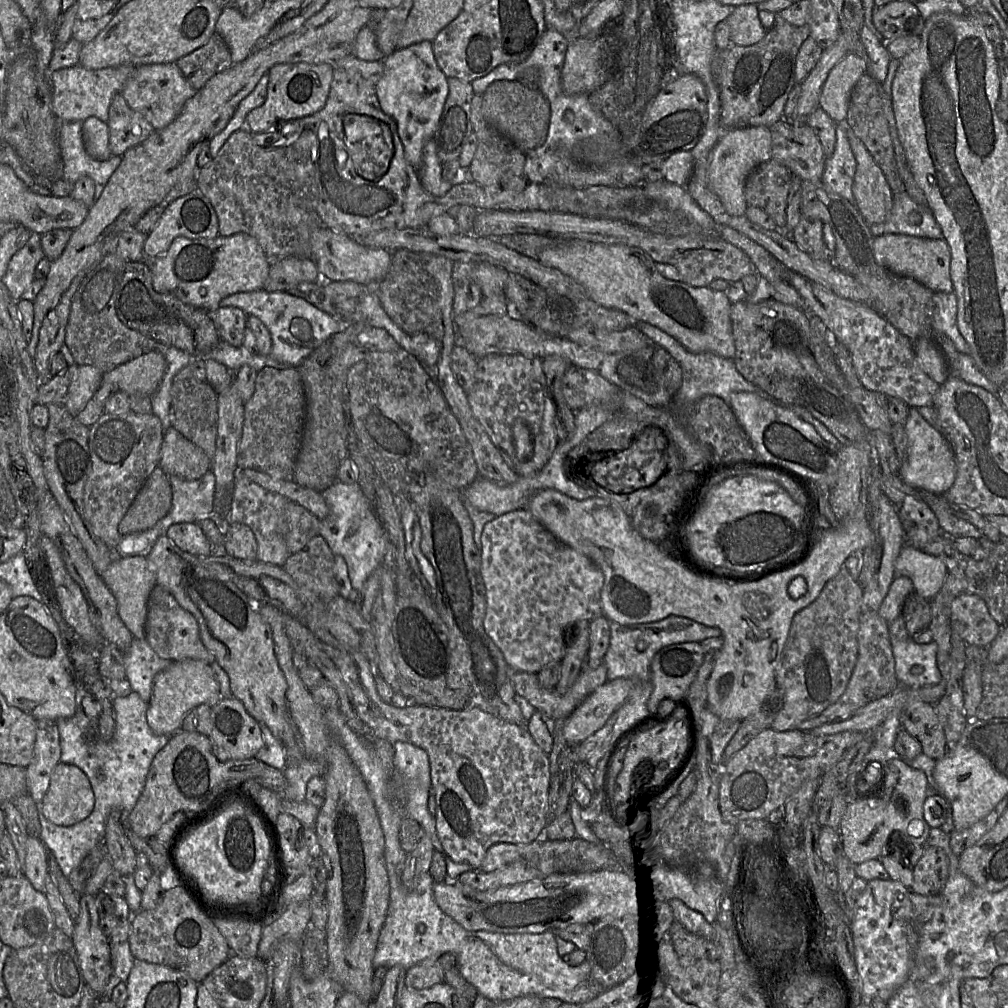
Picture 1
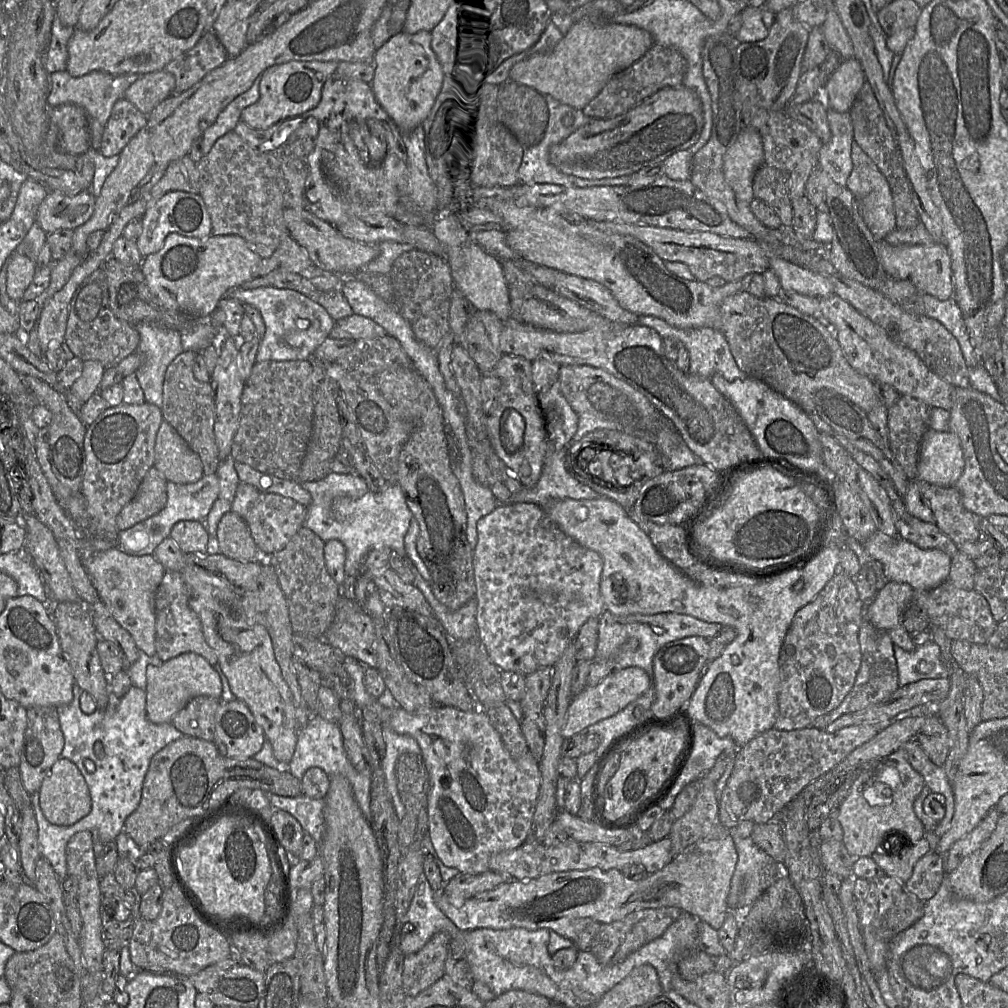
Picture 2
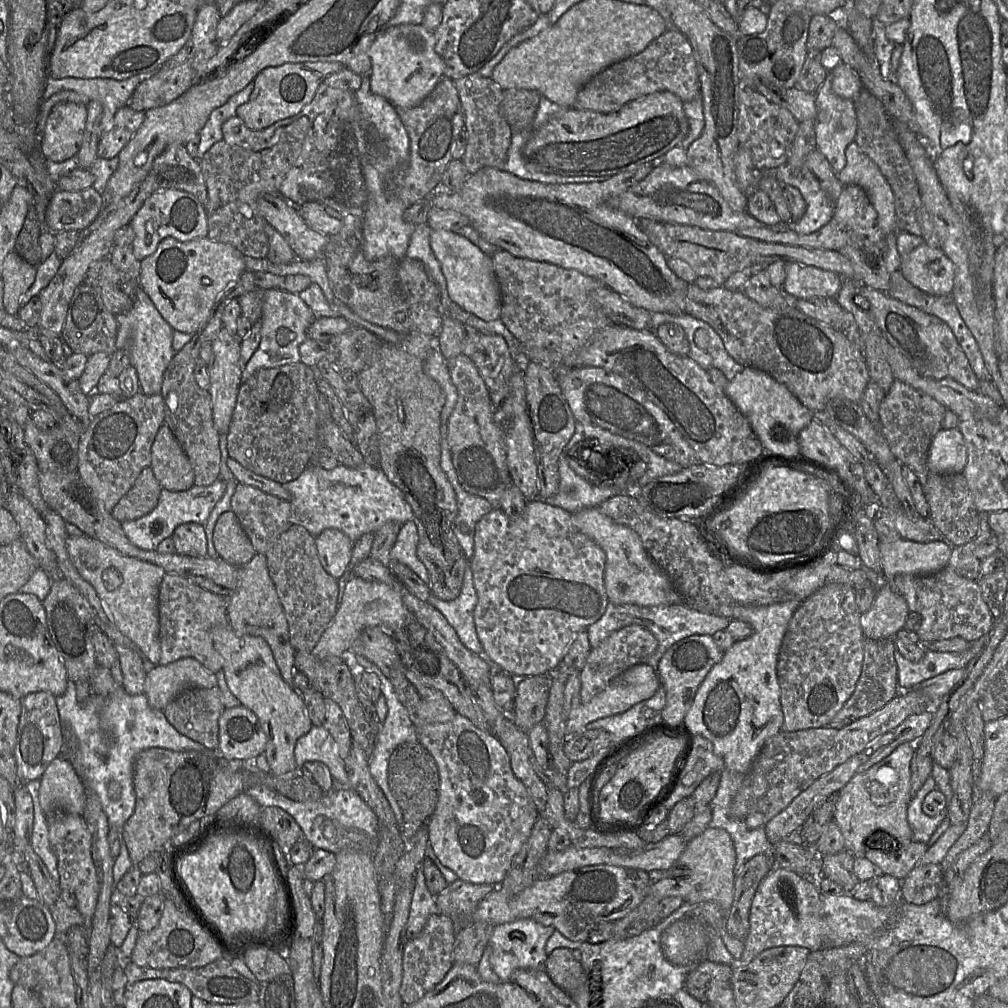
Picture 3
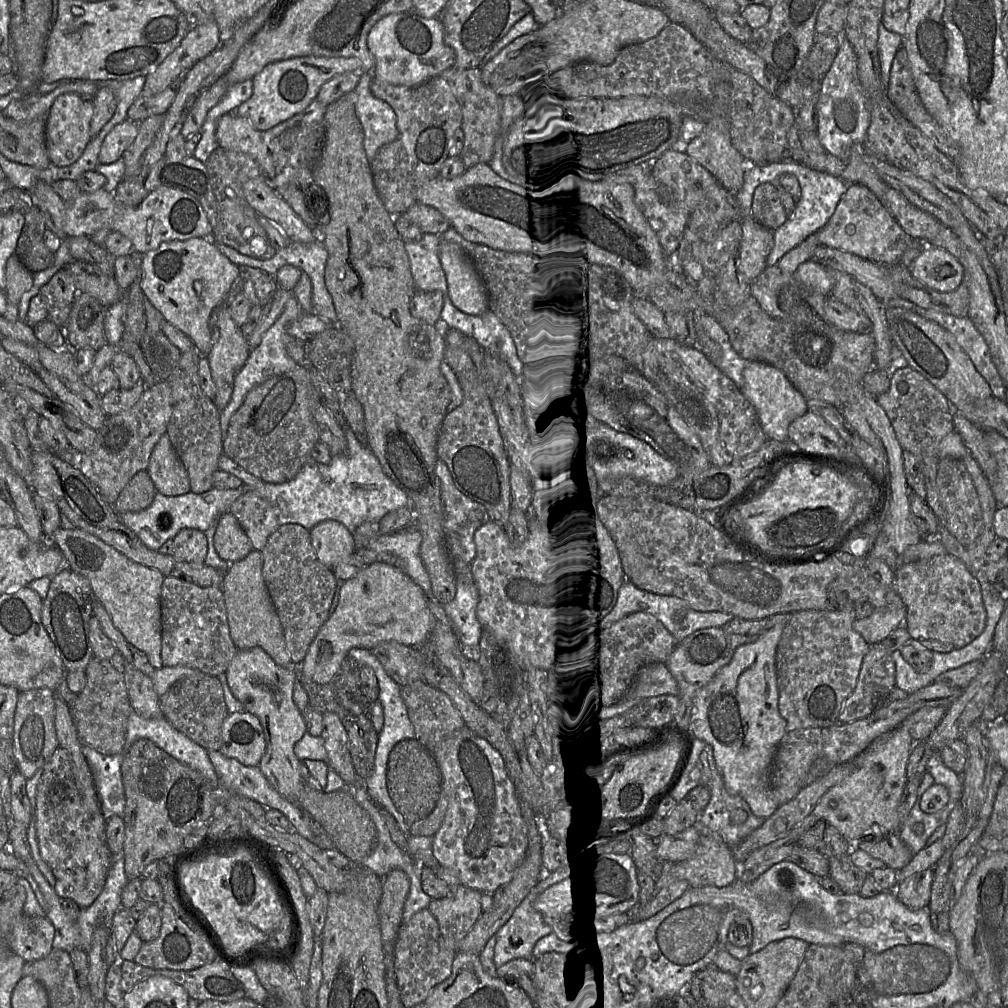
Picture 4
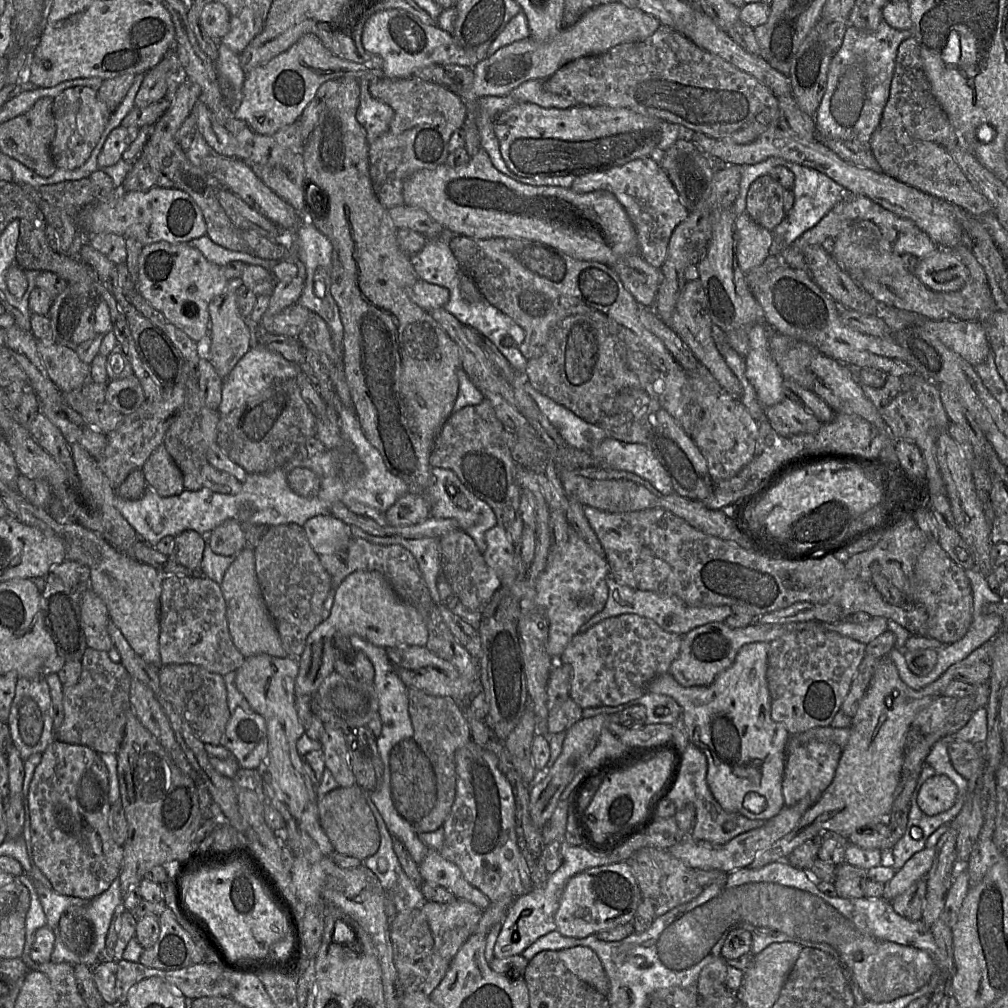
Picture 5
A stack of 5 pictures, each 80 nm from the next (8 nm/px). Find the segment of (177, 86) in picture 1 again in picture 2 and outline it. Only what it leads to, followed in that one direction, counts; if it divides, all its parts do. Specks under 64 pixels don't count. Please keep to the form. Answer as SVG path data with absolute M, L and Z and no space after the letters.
M163 70L141 75L124 93L126 100L147 116L173 94L175 77Z

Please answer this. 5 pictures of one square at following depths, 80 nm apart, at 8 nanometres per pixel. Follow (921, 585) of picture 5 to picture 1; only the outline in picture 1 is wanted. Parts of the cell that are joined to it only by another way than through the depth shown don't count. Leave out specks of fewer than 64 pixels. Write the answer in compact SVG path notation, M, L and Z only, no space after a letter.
M968 592L951 602L950 624L967 645L983 648L989 647L1003 627L991 617L985 601Z

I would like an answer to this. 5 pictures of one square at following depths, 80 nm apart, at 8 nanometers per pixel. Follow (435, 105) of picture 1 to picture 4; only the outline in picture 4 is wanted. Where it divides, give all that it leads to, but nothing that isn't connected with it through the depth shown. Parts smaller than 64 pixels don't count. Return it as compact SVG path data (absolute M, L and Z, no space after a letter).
M414 12L392 13L381 18L367 36L367 47L375 58L372 77L396 85L420 85L455 64L455 53L444 41L440 20L423 18Z

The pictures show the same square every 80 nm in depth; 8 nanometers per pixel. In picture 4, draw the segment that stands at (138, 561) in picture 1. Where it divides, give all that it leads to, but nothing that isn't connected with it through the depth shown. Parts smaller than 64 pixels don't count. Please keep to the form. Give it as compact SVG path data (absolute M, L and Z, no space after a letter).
M60 527L52 534L50 541L62 552L65 565L89 580L93 597L104 606L114 626L126 640L146 654L152 667L160 669L163 666L160 596L165 576L158 570L127 558L79 528Z

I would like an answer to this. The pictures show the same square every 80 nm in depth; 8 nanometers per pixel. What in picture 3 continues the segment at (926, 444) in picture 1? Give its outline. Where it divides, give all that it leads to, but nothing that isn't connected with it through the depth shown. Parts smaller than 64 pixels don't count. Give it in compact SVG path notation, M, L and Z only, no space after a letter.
M958 428L941 429L933 437L928 451L930 473L961 473L967 462L967 447Z

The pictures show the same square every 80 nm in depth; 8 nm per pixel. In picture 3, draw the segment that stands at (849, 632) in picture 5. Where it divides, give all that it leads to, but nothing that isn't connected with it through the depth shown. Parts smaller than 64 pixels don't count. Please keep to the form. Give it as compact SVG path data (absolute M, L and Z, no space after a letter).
M889 585L883 586L877 591L871 608L860 616L864 637L872 640L893 638L904 628L908 613L904 597Z

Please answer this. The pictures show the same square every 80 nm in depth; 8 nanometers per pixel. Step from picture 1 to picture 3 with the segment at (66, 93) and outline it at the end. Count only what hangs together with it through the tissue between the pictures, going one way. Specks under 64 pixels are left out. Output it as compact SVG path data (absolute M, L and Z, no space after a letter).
M143 73L124 80L72 77L56 79L48 75L43 100L47 100L58 92L71 90L87 96L90 100L99 101L104 109L101 120L101 132L103 134L111 128L118 109L129 105L138 85L152 75L153 73Z

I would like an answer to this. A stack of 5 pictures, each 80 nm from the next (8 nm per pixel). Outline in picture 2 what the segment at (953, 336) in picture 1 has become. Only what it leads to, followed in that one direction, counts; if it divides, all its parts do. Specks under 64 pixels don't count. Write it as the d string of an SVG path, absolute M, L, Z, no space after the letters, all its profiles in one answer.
M922 294L925 315L937 320L957 339L967 367L975 367L980 358L969 338L962 318L962 312L953 298L939 300L931 295Z

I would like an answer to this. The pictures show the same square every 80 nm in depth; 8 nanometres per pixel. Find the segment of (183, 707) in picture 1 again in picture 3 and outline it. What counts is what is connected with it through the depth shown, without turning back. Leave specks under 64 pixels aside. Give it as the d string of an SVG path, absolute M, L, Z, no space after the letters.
M191 657L181 658L167 665L156 665L145 679L144 693L150 706L163 709L188 688L214 688L218 686L215 674Z

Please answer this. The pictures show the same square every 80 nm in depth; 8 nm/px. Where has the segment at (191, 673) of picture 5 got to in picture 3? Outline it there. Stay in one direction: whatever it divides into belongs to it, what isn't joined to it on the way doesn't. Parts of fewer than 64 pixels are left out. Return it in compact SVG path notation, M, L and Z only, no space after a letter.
M216 686L182 691L163 713L180 734L218 753L218 719L223 710L221 692Z

